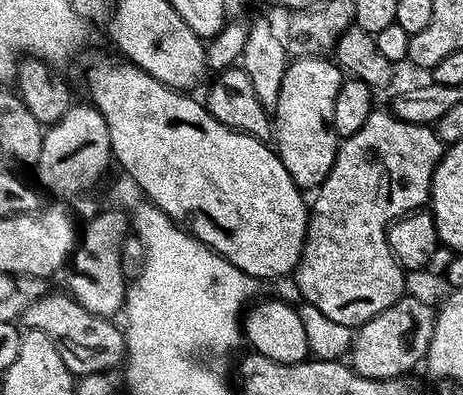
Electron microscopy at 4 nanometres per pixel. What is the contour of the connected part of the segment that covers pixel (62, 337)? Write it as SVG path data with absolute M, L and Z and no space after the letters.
M48 291L47 295L37 298L29 310L21 317L24 329L41 330L41 334L49 334L57 346L57 354L69 366L72 376L86 378L110 373L110 368L118 369L124 363L127 351L125 332L106 316L89 314L85 306L81 306L66 291Z

